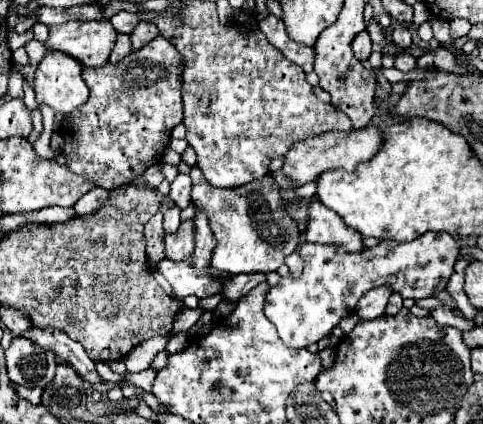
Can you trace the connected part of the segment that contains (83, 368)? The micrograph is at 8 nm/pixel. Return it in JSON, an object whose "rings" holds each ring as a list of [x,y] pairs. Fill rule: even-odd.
{"rings":[[[29,328],[21,336],[33,340],[35,344],[43,346],[45,350],[55,352],[55,356],[61,358],[65,364],[73,366],[83,380],[93,382],[93,384],[101,382],[99,374],[95,372],[95,362],[91,358],[87,358],[87,354],[79,342],[71,340],[61,330],[57,330],[57,328]]]}

